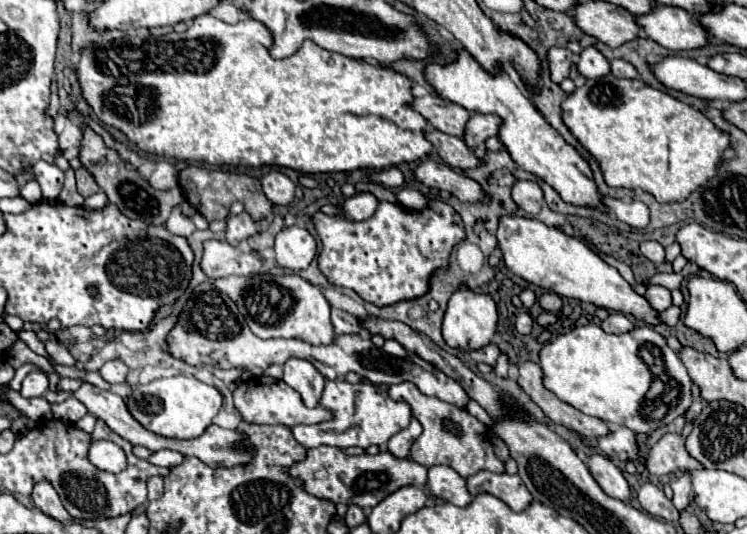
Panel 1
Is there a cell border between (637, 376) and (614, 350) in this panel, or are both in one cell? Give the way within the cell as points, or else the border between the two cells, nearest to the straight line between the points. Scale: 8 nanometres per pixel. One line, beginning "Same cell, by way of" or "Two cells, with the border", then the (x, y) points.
Same cell, by way of (626, 367)

